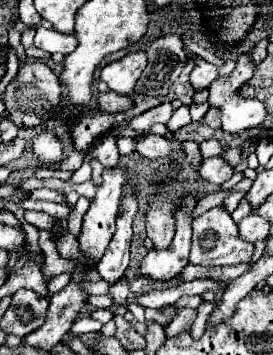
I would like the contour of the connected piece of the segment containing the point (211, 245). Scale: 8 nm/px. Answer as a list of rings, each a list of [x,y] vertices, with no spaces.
[[[214,207],[210,211],[206,211],[204,215],[196,217],[192,221],[192,251],[190,251],[190,263],[194,265],[238,265],[240,263],[250,263],[254,245],[252,243],[242,241],[238,237],[238,227],[232,221],[232,217],[222,209],[222,207]]]

